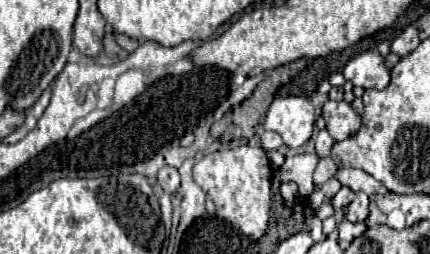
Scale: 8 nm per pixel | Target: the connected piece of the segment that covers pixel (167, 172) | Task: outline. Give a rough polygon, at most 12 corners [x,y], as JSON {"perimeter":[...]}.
{"perimeter":[[171,166],[157,174],[159,186],[167,194],[179,188],[179,172]]}

